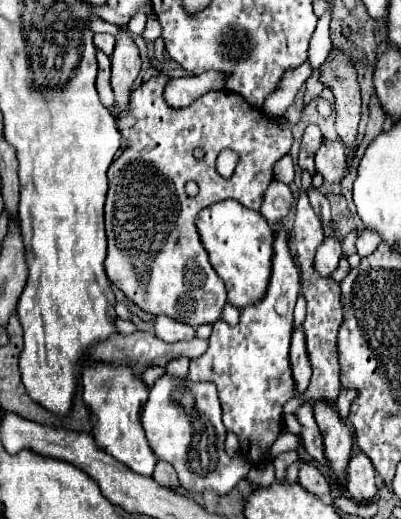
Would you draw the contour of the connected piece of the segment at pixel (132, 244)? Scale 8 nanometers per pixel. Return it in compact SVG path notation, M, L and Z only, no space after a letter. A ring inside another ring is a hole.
M161 74L143 82L131 92L129 108L117 118L117 130L129 144L123 154L109 166L109 192L105 202L105 272L111 284L123 290L131 302L153 316L165 314L189 326L209 322L213 324L221 316L227 292L225 284L219 280L217 272L207 260L207 252L197 236L193 220L201 208L227 198L233 198L251 210L259 210L261 196L273 180L273 166L289 152L293 136L289 128L271 120L265 116L265 112L251 108L241 96L229 90L209 90L187 108L169 108L163 100L165 84L167 78ZM197 146L205 150L203 160L193 158L193 150ZM223 148L233 148L239 154L239 166L229 180L221 178L215 170L215 158ZM189 180L195 180L199 184L199 196L195 198L189 198L185 194L185 184Z

